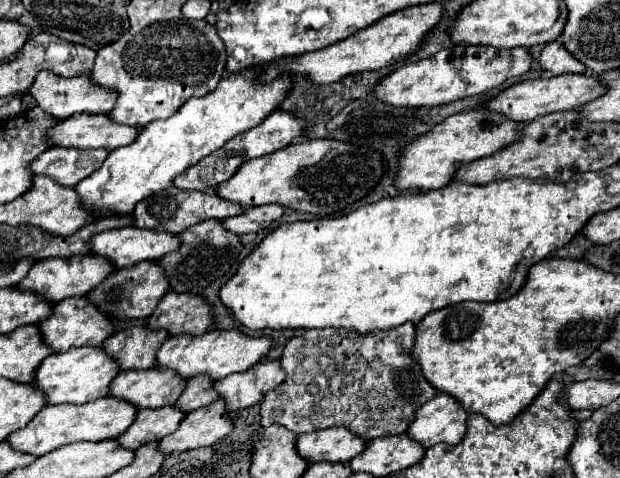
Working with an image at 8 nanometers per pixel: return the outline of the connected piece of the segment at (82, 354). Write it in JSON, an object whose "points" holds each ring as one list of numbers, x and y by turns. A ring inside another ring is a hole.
{"points":[[81,346,71,348,63,354,49,354,35,370,31,386,45,394,47,404,85,404,107,396,107,386,111,384,111,378,115,378,117,372,119,370,111,366,111,358,107,358,107,354,103,354,101,348]]}

